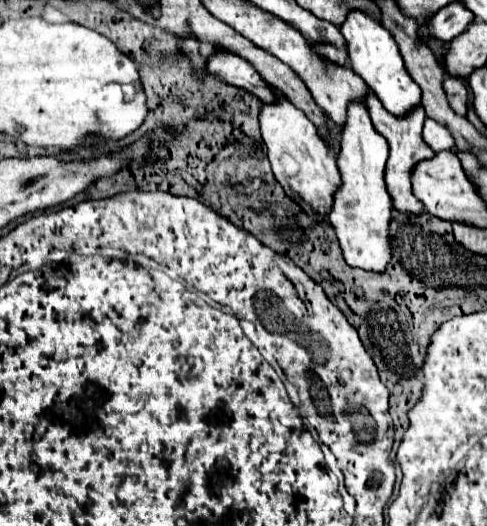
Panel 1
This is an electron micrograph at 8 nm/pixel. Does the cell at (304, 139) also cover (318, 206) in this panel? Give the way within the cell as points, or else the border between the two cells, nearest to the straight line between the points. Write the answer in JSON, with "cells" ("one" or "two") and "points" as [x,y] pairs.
{"cells":"one","points":[[318,161]]}

